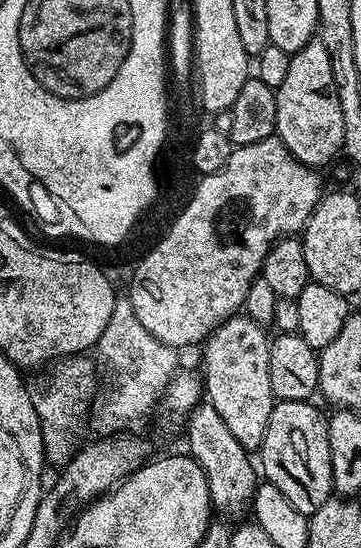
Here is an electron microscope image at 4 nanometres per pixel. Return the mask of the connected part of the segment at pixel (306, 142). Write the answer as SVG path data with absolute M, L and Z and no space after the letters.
M314 40L299 49L289 59L287 77L283 84L276 87L277 121L276 137L289 151L295 160L302 162L304 166L322 168L332 160L336 154L340 155L343 150L343 108L339 108L339 96L335 88L335 76L331 76L331 56L327 56L327 48L323 48L320 40Z

